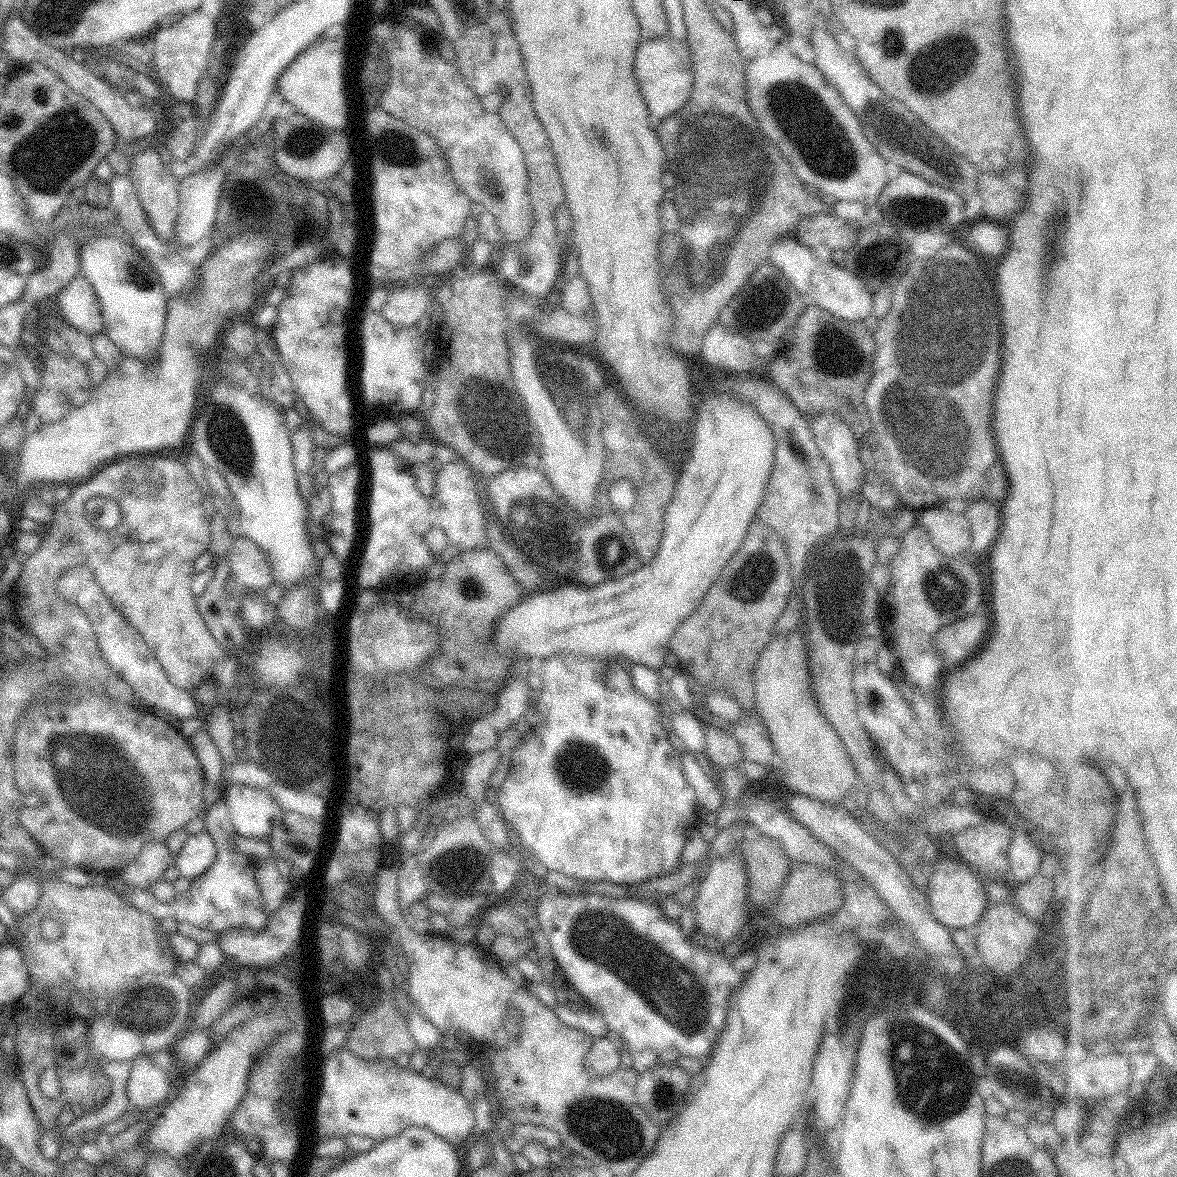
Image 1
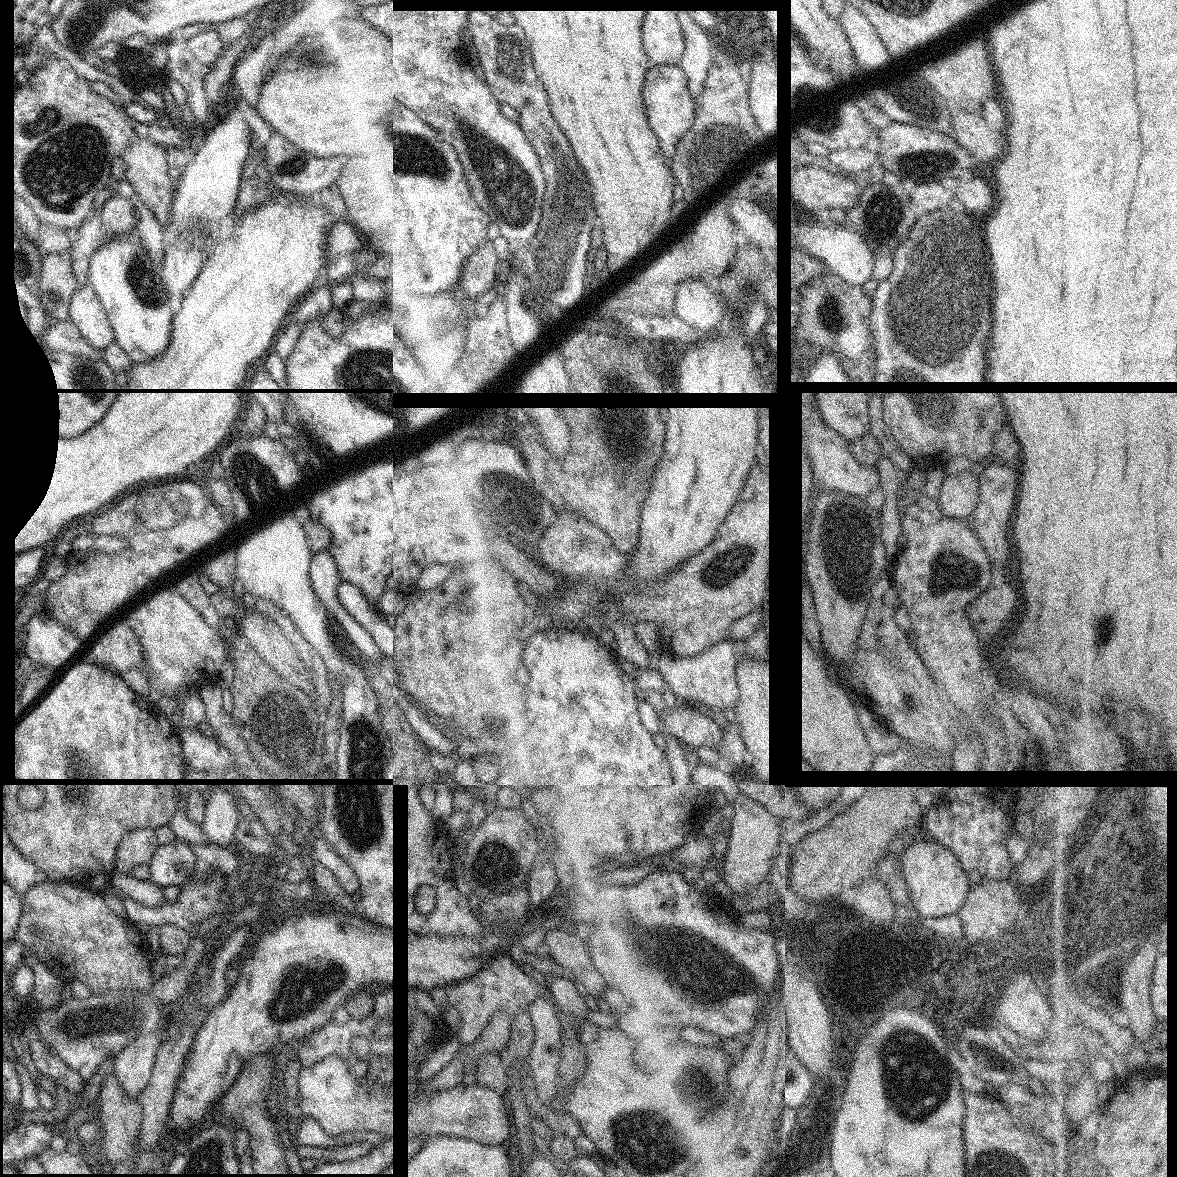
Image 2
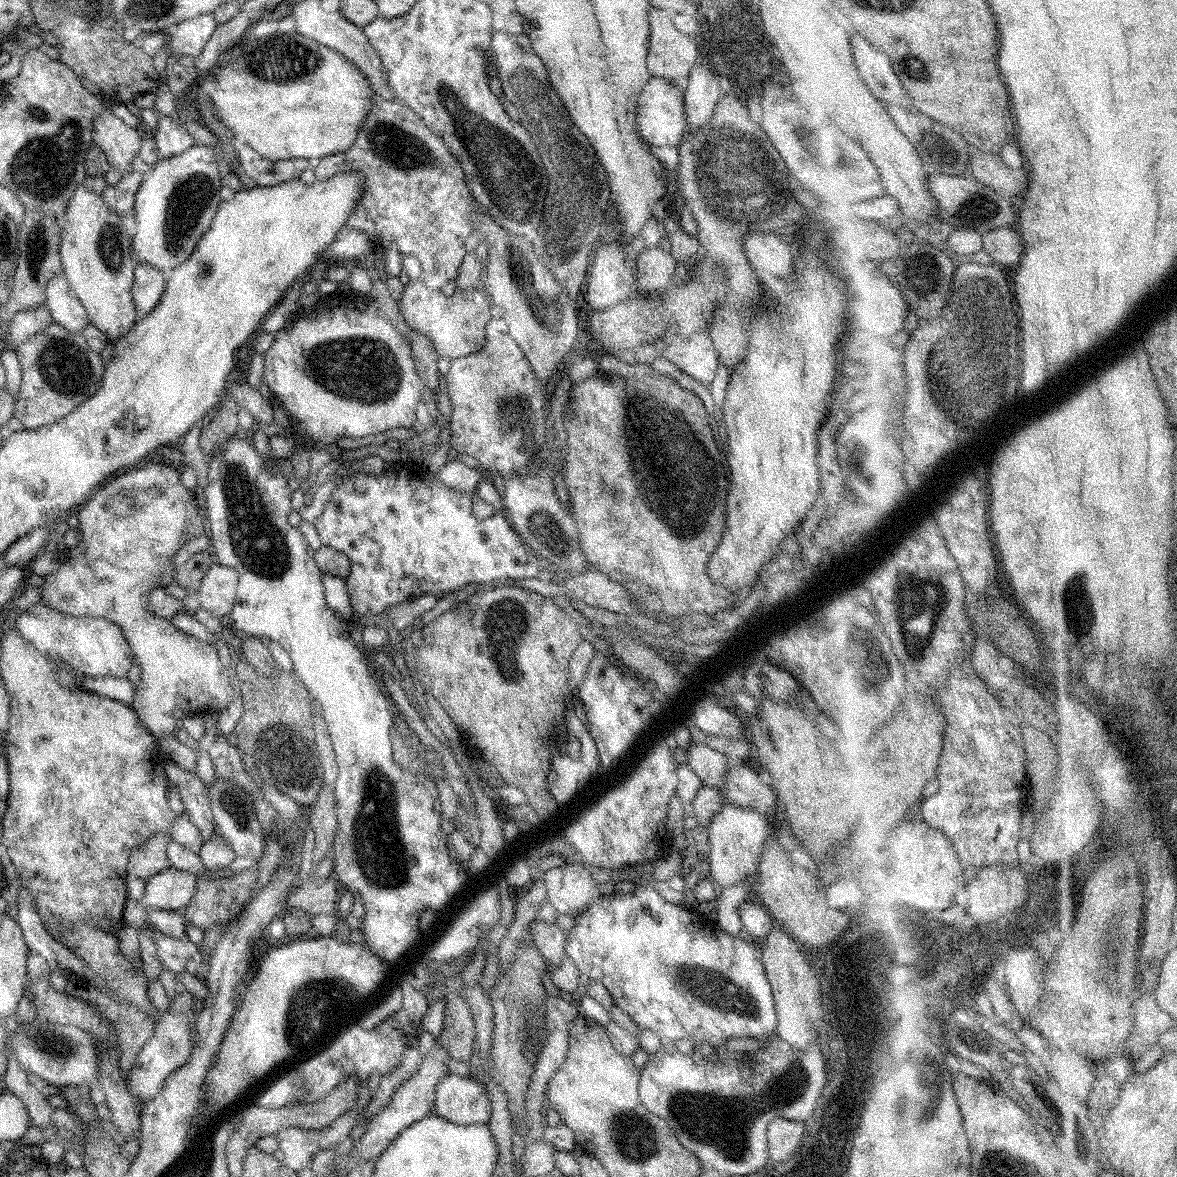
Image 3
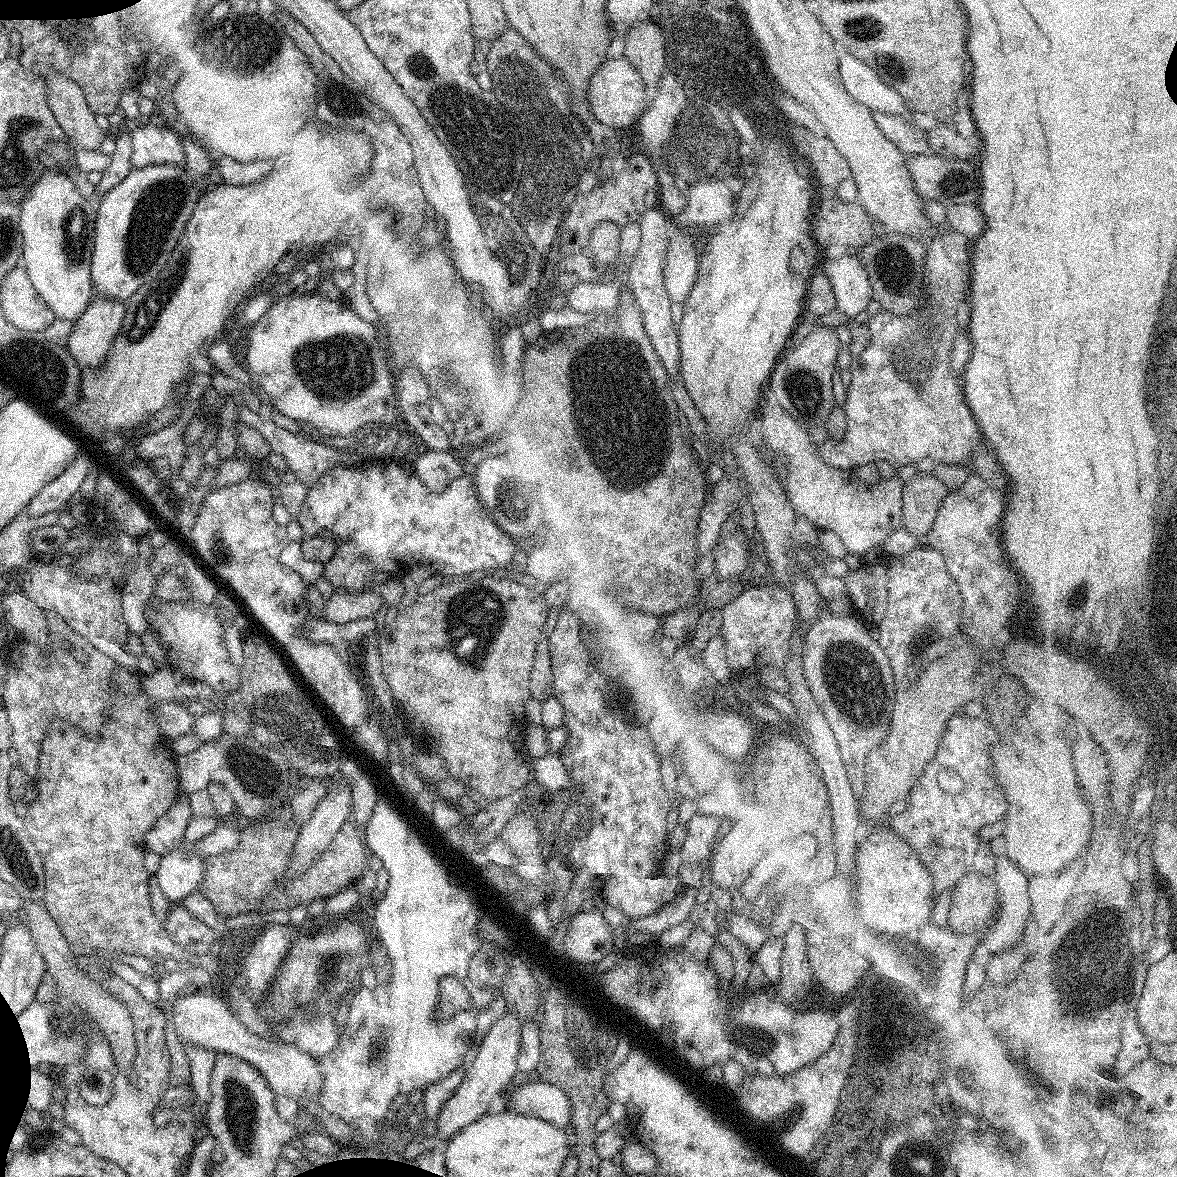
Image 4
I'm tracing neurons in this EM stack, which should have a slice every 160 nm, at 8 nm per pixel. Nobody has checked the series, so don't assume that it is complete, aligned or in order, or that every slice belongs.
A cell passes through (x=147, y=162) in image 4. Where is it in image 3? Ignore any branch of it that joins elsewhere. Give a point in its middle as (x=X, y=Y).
(x=171, y=140)

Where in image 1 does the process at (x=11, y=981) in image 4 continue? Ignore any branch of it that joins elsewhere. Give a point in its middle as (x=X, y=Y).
(x=22, y=896)

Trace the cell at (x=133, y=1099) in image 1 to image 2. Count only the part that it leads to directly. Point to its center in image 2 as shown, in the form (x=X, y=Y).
(x=133, y=1068)

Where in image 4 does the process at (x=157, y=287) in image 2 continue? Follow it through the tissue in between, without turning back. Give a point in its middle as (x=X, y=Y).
(x=62, y=275)

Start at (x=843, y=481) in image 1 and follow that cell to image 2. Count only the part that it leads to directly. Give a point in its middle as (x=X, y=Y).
(x=843, y=400)

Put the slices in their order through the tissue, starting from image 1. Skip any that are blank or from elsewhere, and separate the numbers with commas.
1, 2, 3, 4

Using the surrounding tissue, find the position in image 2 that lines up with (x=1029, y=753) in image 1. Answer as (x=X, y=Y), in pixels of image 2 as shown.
(x=1042, y=723)

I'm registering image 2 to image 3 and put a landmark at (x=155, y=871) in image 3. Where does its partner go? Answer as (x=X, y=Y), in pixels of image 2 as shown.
(x=146, y=850)

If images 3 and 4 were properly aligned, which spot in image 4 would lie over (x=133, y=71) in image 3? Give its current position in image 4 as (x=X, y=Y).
(x=109, y=73)

